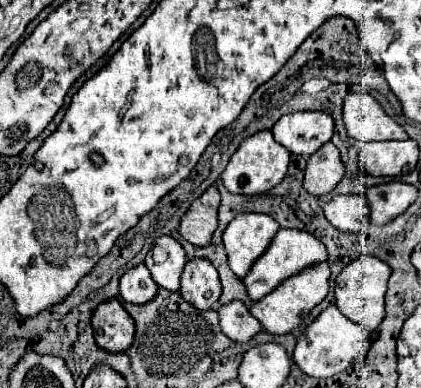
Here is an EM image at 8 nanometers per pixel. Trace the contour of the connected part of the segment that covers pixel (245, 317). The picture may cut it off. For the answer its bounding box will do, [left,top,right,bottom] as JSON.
[219,301,261,341]

